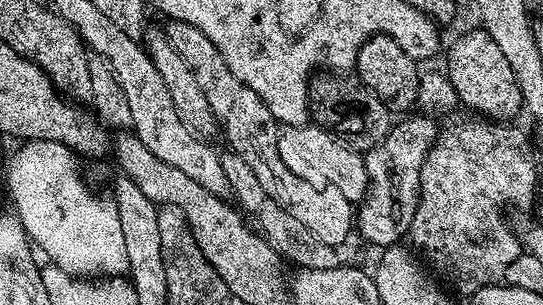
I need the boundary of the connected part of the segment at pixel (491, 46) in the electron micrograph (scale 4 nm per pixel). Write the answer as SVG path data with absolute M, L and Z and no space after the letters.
M475 27L471 33L456 38L448 49L449 45L445 50L444 72L463 106L475 109L478 115L494 123L509 122L518 112L523 112L520 83L516 83L516 75L512 75L512 67L508 67L508 59L504 59L496 39L492 39L485 29Z

